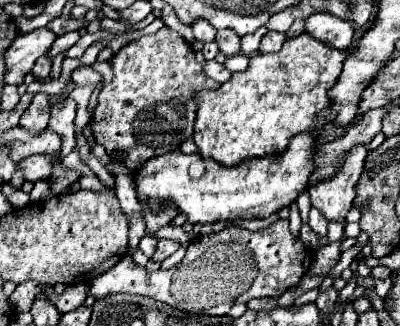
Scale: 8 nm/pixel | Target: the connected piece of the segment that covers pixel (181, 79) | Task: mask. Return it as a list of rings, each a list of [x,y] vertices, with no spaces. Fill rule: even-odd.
[[[168,26],[160,28],[156,34],[140,36],[138,40],[124,46],[118,54],[114,54],[112,68],[114,78],[100,90],[98,108],[92,114],[90,124],[96,142],[102,144],[108,154],[114,154],[118,158],[124,156],[124,164],[128,168],[136,168],[138,164],[146,162],[152,156],[172,152],[186,138],[190,138],[194,132],[194,118],[196,118],[196,104],[192,96],[196,94],[196,90],[216,90],[220,86],[218,82],[204,76],[202,64],[194,60],[192,46]]]

